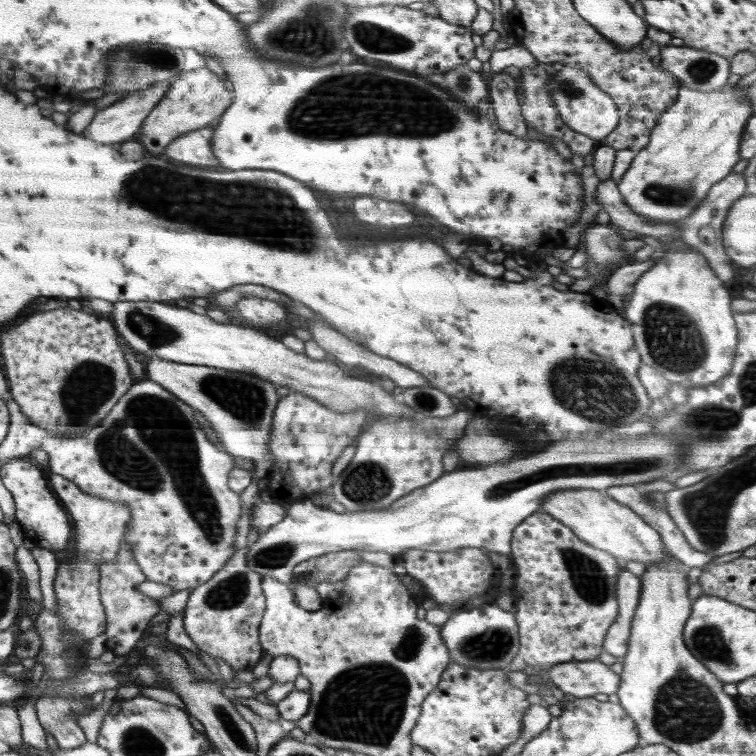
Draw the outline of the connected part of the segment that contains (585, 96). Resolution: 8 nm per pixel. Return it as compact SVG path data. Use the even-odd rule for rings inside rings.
M564 65L564 68L552 75L552 80L548 81L548 90L551 91L552 99L555 100L563 121L572 130L588 135L591 140L604 141L604 138L610 136L616 128L619 121L618 107L610 95L594 84L588 71Z

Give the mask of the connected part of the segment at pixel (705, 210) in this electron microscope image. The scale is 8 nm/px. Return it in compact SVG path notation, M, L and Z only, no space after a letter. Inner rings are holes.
M744 172L732 173L732 176L724 178L723 181L720 181L711 189L706 201L690 217L678 221L678 227L680 227L679 239L703 254L710 263L712 270L715 271L717 276L720 276L720 279L724 279L724 282L730 281L730 278L734 276L733 260L726 254L723 244L724 221L732 204L746 194L745 188L746 175L744 175Z

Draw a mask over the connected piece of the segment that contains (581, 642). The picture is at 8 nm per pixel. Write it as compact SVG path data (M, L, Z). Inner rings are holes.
M540 509L514 530L510 558L517 572L510 593L518 602L515 614L519 624L519 648L508 669L514 672L526 668L551 669L559 663L599 658L607 630L618 616L616 580L626 562L583 542L571 527Z

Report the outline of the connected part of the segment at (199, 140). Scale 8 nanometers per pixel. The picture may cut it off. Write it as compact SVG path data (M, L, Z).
M210 124L176 137L176 140L168 145L168 158L192 166L218 166L219 159L214 153L214 140L212 140L215 128L216 124L214 126Z

